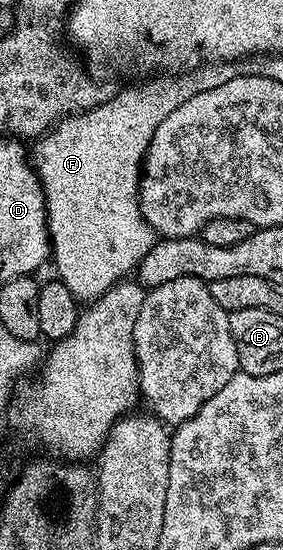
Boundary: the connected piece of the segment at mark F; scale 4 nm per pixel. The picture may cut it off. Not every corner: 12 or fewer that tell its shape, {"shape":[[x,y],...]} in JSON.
{"shape":[[211,61],[38,140],[58,278],[100,299],[157,242],[137,184],[157,125]]}

